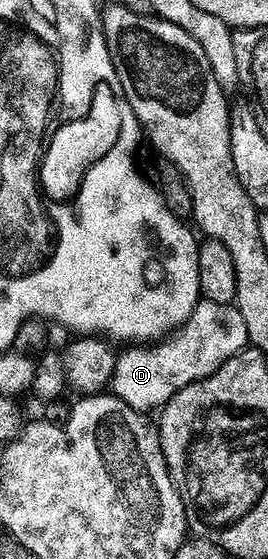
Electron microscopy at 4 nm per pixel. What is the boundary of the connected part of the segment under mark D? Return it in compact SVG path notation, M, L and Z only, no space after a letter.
M201 298L197 301L194 311L191 312L183 324L160 337L154 342L134 343L127 346L117 354L115 369L109 380L111 394L122 399L128 406L146 413L148 409L157 410L171 399L182 387L189 386L192 382L208 378L226 361L238 351L247 348L249 344L246 321L235 304L220 305L213 300Z

